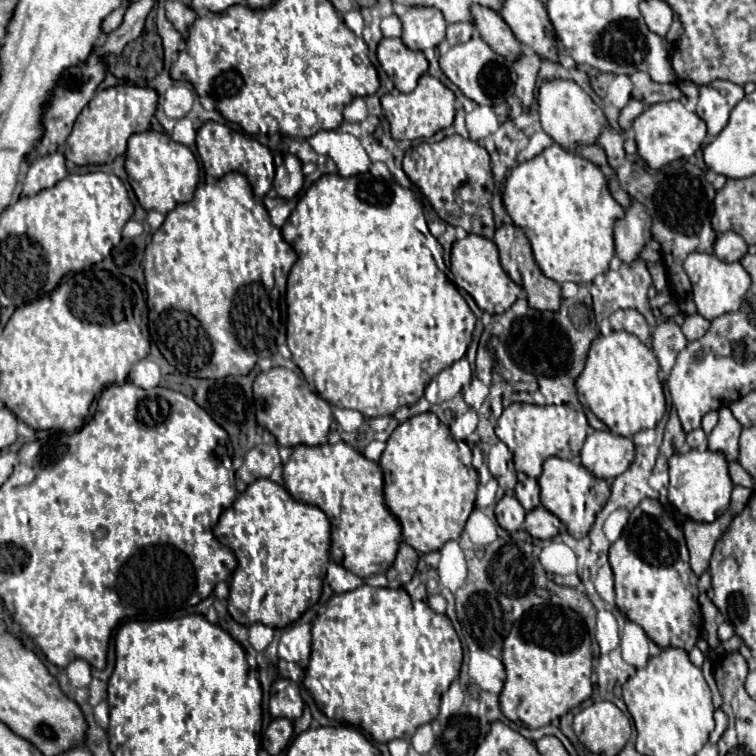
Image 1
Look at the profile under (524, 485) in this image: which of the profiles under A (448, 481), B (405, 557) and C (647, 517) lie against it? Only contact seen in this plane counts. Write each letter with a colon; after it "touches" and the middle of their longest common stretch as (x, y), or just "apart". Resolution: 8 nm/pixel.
A: apart
B: apart
C: apart

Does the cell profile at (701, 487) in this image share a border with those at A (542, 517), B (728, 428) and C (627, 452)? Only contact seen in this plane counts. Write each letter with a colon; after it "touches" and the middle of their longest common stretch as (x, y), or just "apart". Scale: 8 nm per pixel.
A: apart
B: touches (718, 451)
C: apart

